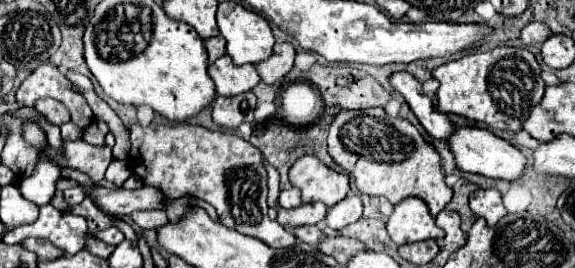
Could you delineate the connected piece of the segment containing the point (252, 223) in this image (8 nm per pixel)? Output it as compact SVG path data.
M132 125L130 127L130 159L134 165L134 175L142 181L142 185L150 185L160 189L168 199L180 199L186 195L198 197L214 205L218 213L218 221L230 229L236 229L242 235L256 237L274 249L286 249L296 243L296 237L284 229L278 221L268 217L268 187L266 187L266 169L262 153L234 133L224 131L208 131L200 125Z

